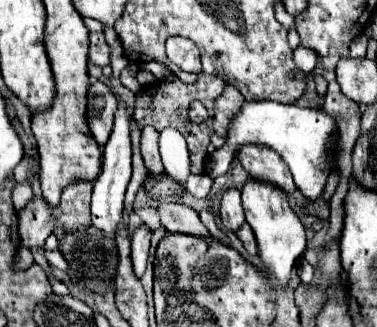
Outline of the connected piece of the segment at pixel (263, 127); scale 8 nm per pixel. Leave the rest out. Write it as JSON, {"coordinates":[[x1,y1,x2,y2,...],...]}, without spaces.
{"coordinates":[[245,102,241,112,231,120,229,134,225,146,215,150,209,158,207,174,217,178,225,174,243,144,265,144,279,152,287,162,297,188,307,200,317,200,327,184,327,176,331,172,329,152,333,150,333,142,337,136,337,122,333,114,327,114,323,108,299,108,295,104,277,104,277,102]]}

